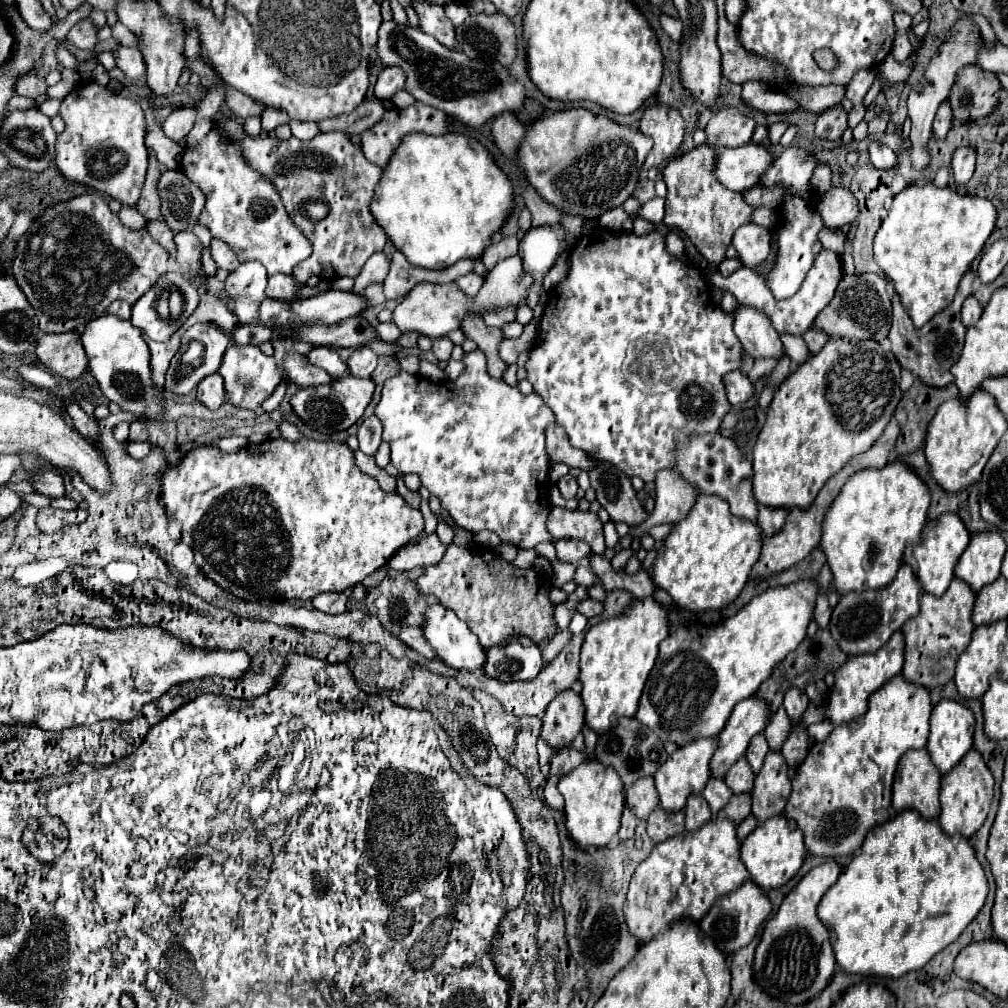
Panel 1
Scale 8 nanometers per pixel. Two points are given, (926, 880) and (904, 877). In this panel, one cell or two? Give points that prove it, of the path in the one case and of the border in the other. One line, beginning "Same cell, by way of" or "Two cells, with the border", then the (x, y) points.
Same cell, by way of (915, 879)

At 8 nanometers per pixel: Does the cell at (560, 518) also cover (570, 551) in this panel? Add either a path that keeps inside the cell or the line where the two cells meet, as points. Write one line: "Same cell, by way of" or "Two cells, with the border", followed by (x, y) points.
Two cells, with the border (554, 543), (558, 543), (559, 541), (565, 539), (567, 541), (584, 541), (587, 545), (590, 545), (592, 553)

